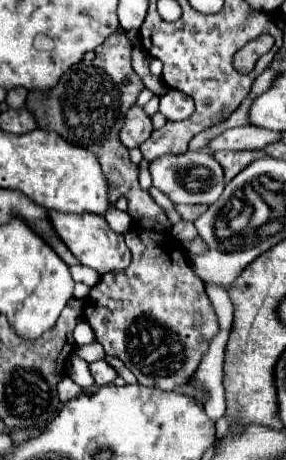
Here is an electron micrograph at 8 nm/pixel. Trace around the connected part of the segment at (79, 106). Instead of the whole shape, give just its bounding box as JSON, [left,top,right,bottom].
[25,31,171,231]

